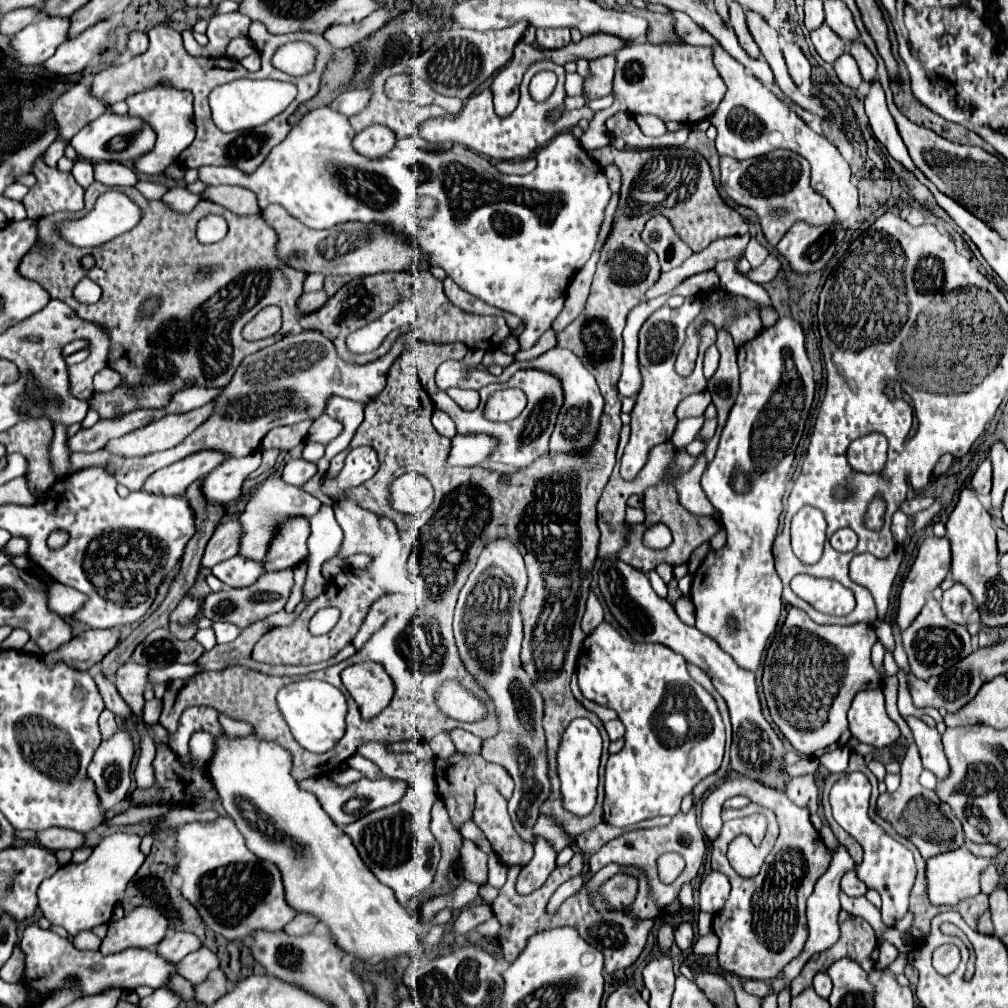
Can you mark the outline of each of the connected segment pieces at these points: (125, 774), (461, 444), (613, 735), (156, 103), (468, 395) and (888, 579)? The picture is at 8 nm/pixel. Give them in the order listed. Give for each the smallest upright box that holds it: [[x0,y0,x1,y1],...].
[[87,728,133,810],[449,434,497,466],[605,720,625,740],[127,88,195,174],[447,388,479,410],[849,552,899,622]]

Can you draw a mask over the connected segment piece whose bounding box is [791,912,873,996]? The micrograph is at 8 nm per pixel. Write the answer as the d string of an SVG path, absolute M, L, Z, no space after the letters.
M847 912L839 914L839 926L841 926L841 938L839 942L829 948L827 952L813 956L807 966L801 970L801 974L791 982L791 994L799 996L799 992L811 988L813 984L813 976L819 972L827 972L827 968L847 956L851 960L857 960L867 972L873 968L871 962L871 926L857 916L851 916Z

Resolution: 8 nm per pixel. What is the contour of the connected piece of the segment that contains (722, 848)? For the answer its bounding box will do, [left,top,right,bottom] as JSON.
[699,776,833,980]

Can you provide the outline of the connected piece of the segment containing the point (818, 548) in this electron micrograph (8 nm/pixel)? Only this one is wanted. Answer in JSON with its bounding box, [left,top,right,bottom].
[791,506,827,564]

